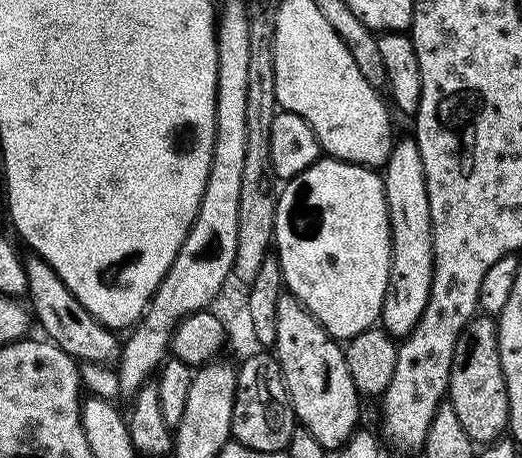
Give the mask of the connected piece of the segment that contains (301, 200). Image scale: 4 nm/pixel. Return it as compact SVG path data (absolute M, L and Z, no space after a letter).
M321 158L316 163L311 164L306 171L287 181L280 188L280 197L276 207L274 252L280 261L285 289L307 308L308 313L328 331L333 340L347 342L353 336L362 334L362 330L373 327L381 319L384 310L384 295L388 293L388 275L390 274L390 262L392 261L392 227L388 221L388 203L384 193L383 175L363 164L349 164L347 160L337 160L335 158Z

